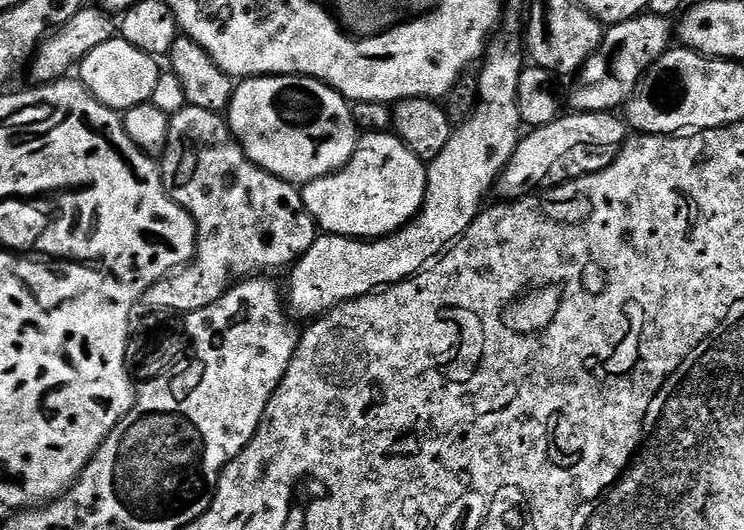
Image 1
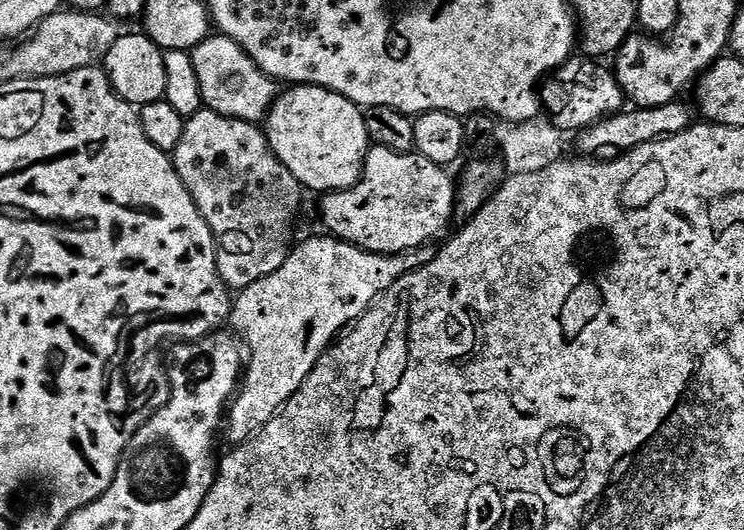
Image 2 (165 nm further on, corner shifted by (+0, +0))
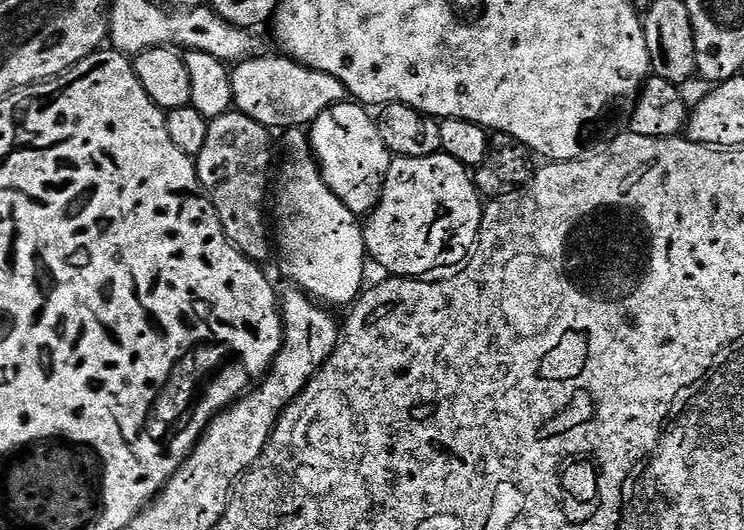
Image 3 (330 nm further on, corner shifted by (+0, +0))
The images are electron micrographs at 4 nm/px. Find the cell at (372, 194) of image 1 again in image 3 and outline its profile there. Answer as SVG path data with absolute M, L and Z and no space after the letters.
M443 150L435 152L433 156L426 158L406 158L405 156L397 156L388 165L388 173L384 175L384 187L380 189L380 200L371 212L367 213L366 223L363 225L364 247L367 255L372 256L385 268L385 273L391 274L396 278L424 278L432 272L436 267L448 268L444 270L452 270L457 266L463 265L467 261L471 251L476 247L476 239L480 233L480 223L484 217L484 204L482 197L476 190L476 181L470 175L469 169L465 168L454 158L450 158Z

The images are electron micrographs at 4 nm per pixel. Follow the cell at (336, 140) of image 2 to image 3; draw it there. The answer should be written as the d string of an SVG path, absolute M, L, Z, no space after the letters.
M345 102L328 108L310 125L310 147L316 163L320 166L320 177L324 184L351 212L367 214L380 200L380 189L384 187L384 175L388 173L390 153L378 135L378 126L373 113L356 102Z

